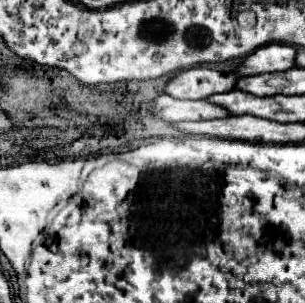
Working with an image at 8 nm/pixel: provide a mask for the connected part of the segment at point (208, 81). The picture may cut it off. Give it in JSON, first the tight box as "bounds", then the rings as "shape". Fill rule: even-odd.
{"bounds":[166,67,238,99],"shape":[[[194,67],[176,75],[168,85],[166,93],[176,99],[208,99],[216,93],[228,93],[236,89],[238,75],[220,73],[210,67]]]}

